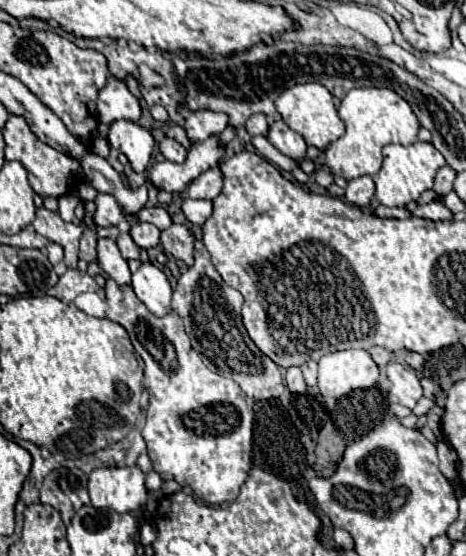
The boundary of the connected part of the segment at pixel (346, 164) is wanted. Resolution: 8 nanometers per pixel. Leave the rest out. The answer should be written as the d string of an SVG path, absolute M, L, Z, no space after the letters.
M352 89L342 99L338 115L346 125L346 133L326 149L326 165L332 175L342 175L346 181L378 173L384 145L412 145L418 141L418 119L414 117L410 105L406 105L406 101L390 89Z

